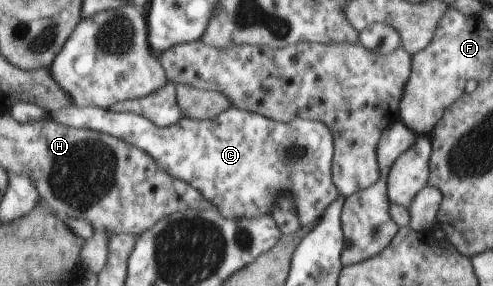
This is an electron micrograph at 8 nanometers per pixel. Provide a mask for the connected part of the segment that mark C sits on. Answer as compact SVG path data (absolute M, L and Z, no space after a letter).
M72 106L51 116L71 128L99 131L149 153L169 175L193 185L230 219L271 215L278 207L278 194L291 192L296 197L302 226L308 230L341 197L333 183L336 141L327 125L319 120L282 122L235 106L211 120L187 117L170 127L158 127L133 113L111 112L96 106Z

